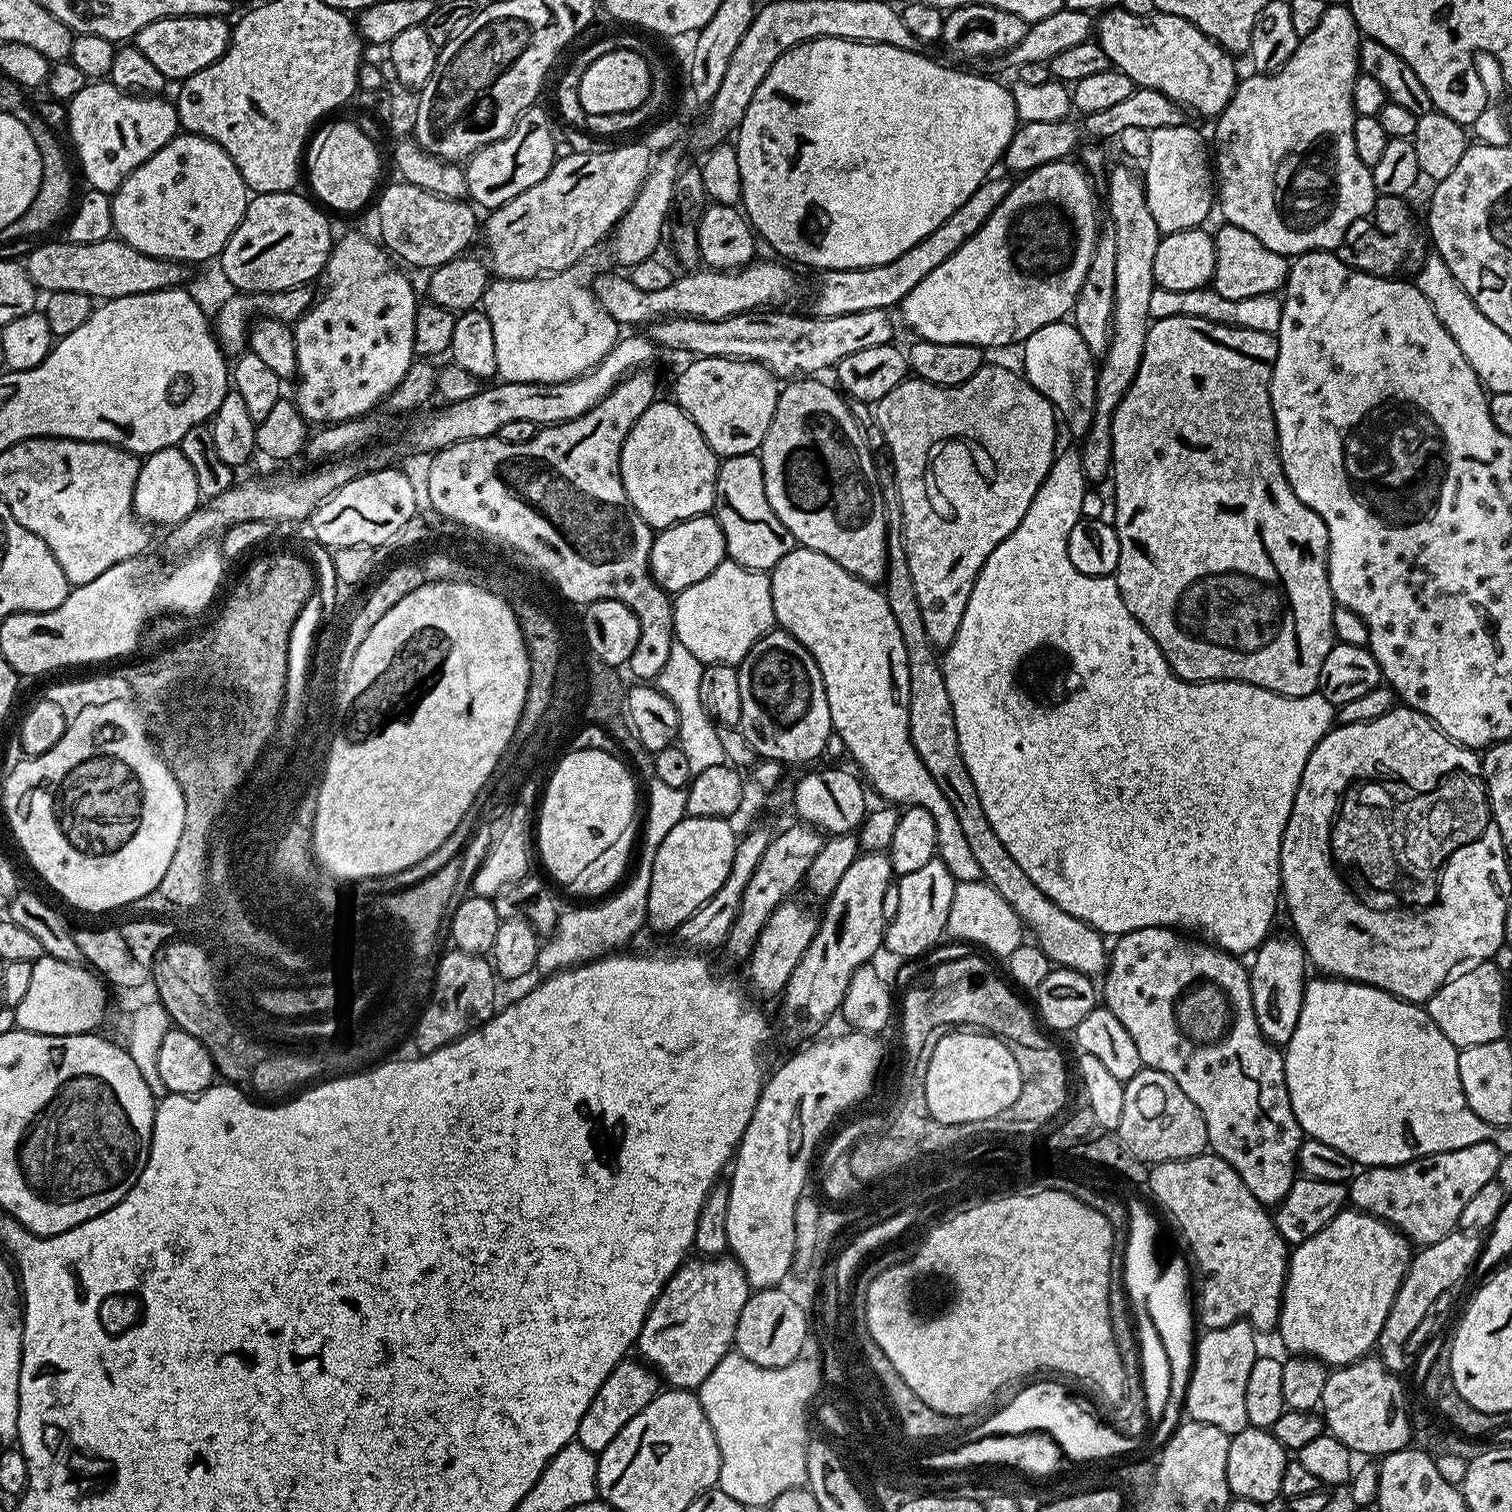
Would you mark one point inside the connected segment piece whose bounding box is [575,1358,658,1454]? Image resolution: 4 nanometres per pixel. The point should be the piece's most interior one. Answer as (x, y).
(632, 1385)

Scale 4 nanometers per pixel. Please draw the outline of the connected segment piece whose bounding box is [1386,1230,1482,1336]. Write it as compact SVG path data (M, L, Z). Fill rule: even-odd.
M1457 1230L1446 1234L1433 1244L1423 1245L1413 1255L1408 1272L1404 1275L1402 1286L1390 1306L1390 1314L1386 1314L1388 1328L1396 1328L1396 1336L1400 1336L1400 1328L1408 1328L1412 1324L1413 1330L1421 1331L1423 1320L1432 1312L1432 1307L1463 1278L1473 1271L1477 1257L1482 1249L1482 1240L1477 1233L1471 1230ZM1396 1312L1408 1312L1408 1316L1396 1316Z

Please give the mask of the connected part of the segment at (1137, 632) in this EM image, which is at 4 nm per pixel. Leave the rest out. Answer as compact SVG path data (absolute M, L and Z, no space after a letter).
M1075 447L1068 448L1065 452L1057 451L1048 476L1044 479L1044 485L1040 487L1038 494L1034 494L1034 502L1030 502L1030 510L1022 518L1022 522L1018 522L1016 529L1002 542L998 542L998 546L994 546L990 558L986 558L978 578L974 582L974 590L970 590L970 602L966 602L966 614L962 614L962 622L958 626L954 642L948 645L942 656L944 681L954 710L954 722L958 730L958 742L962 750L963 762L966 763L966 770L969 770L970 778L977 787L978 798L982 798L982 810L986 810L986 818L990 818L990 826L994 826L994 834L998 834L1002 846L1006 846L1006 850L1010 850L1010 858L1014 858L1014 862L1018 862L1018 866L1022 866L1022 870L1026 870L1026 878L1030 878L1030 882L1034 882L1034 886L1038 886L1038 890L1042 890L1042 894L1046 894L1046 898L1050 898L1058 906L1062 906L1062 910L1066 910L1066 914L1077 916L1079 920L1096 928L1108 938L1119 938L1125 936L1127 932L1143 928L1180 926L1176 924L1185 924L1188 928L1205 928L1217 940L1213 941L1223 951L1231 952L1237 958L1244 958L1244 955L1247 957L1249 954L1255 953L1273 931L1272 919L1276 916L1276 904L1278 908L1282 900L1280 890L1282 834L1286 830L1286 822L1290 818L1290 810L1294 806L1294 798L1298 794L1298 782L1302 782L1302 770L1306 770L1306 758L1310 758L1314 746L1318 746L1318 742L1322 742L1324 735L1333 728L1336 708L1325 696L1321 696L1319 691L1305 696L1283 696L1253 684L1244 684L1240 680L1201 680L1197 682L1182 679L1168 665L1168 659L1162 654L1158 642L1154 642L1154 638L1150 638L1148 631L1136 621L1134 614L1130 614L1126 602L1122 602L1122 594L1118 590L1115 579L1112 576L1087 576L1074 570L1074 562L1070 562L1068 553L1068 539L1070 530L1074 530L1076 523L1082 519L1080 514L1082 498L1088 491L1090 491L1090 481L1084 472L1079 451Z

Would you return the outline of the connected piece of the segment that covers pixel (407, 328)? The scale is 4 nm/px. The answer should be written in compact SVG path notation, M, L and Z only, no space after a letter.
M348 232L337 239L328 255L328 293L317 299L292 328L296 351L296 409L312 426L331 426L344 420L367 416L378 404L383 405L389 394L406 378L413 359L414 318L418 307L412 284L395 268L393 257L375 239L367 240L360 232Z

